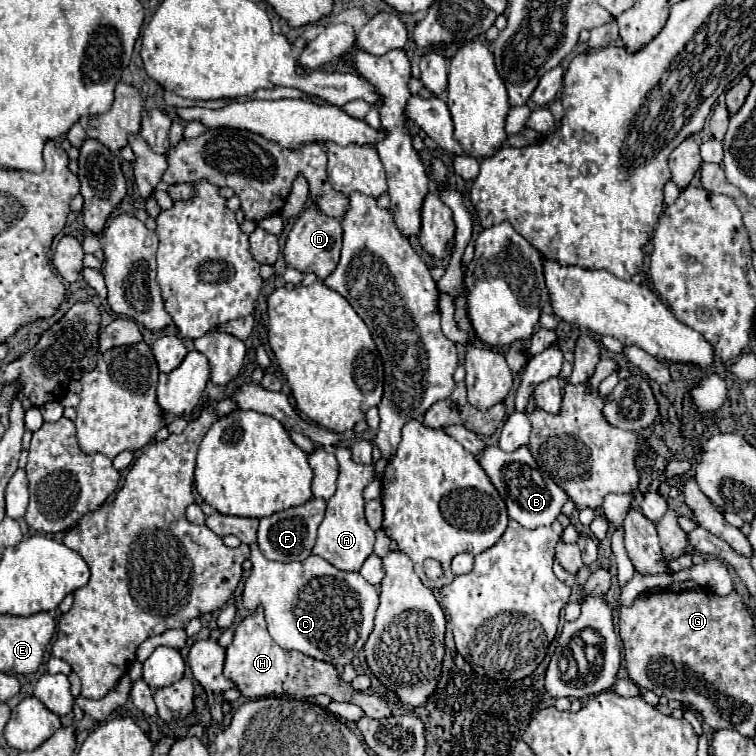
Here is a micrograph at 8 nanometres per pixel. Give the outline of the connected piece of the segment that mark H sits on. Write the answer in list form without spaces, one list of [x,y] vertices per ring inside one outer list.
[[[261,608],[257,612],[249,614],[235,626],[235,636],[231,646],[227,648],[225,658],[225,676],[235,682],[239,692],[245,698],[267,698],[267,696],[299,696],[299,698],[311,698],[317,694],[327,694],[331,700],[337,702],[351,702],[357,704],[365,716],[369,718],[385,718],[391,716],[391,708],[387,700],[379,698],[377,694],[369,692],[357,692],[349,682],[341,678],[337,668],[333,664],[325,664],[323,660],[313,660],[311,656],[305,656],[303,652],[289,652],[281,648],[267,632],[265,616]]]

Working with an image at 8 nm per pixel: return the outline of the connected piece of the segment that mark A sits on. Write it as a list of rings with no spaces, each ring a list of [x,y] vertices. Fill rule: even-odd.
[[[339,446],[335,450],[335,456],[339,460],[339,478],[337,478],[337,492],[327,500],[327,514],[321,522],[321,528],[317,532],[317,542],[313,546],[313,554],[321,556],[329,564],[333,564],[339,570],[347,572],[359,572],[363,562],[373,554],[373,542],[375,532],[369,528],[365,516],[363,516],[363,488],[375,478],[371,466],[355,464],[351,460],[351,452],[345,446]]]

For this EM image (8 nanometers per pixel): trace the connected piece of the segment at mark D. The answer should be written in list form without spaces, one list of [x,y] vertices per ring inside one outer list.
[[[309,206],[295,218],[293,228],[287,232],[287,242],[283,248],[283,256],[287,266],[307,274],[315,272],[321,280],[325,280],[337,266],[341,252],[341,222],[337,218],[325,216],[317,206]]]

